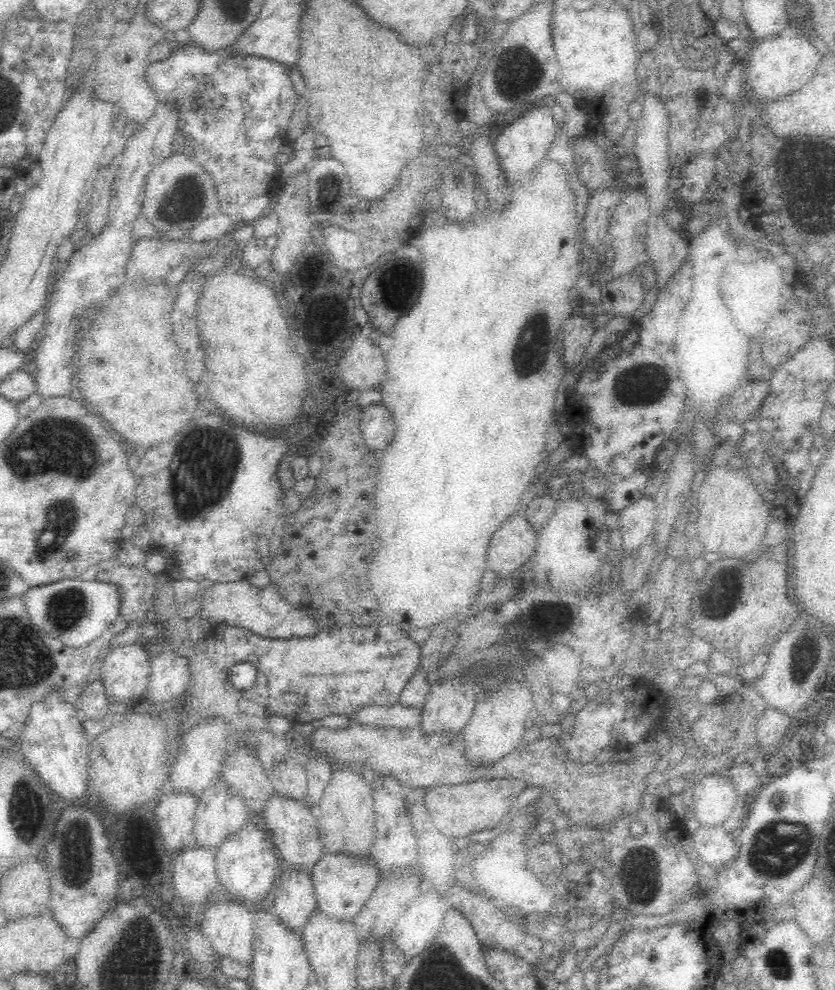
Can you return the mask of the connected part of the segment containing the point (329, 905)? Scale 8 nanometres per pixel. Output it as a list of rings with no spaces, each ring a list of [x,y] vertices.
[[[324,850],[309,872],[312,872],[318,906],[322,908],[322,912],[334,918],[352,918],[362,908],[362,904],[366,902],[366,898],[372,894],[374,886],[380,880],[378,878],[380,872],[374,864],[374,857],[369,852],[352,854]]]

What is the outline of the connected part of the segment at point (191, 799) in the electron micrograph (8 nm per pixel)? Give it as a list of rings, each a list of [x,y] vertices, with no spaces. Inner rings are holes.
[[[182,788],[178,792],[168,792],[166,796],[162,796],[158,808],[156,808],[156,816],[158,816],[158,826],[160,826],[160,836],[164,836],[162,843],[167,844],[167,848],[172,851],[180,852],[188,844],[195,842],[194,838],[194,810],[198,806],[199,798],[194,796],[190,790]]]

